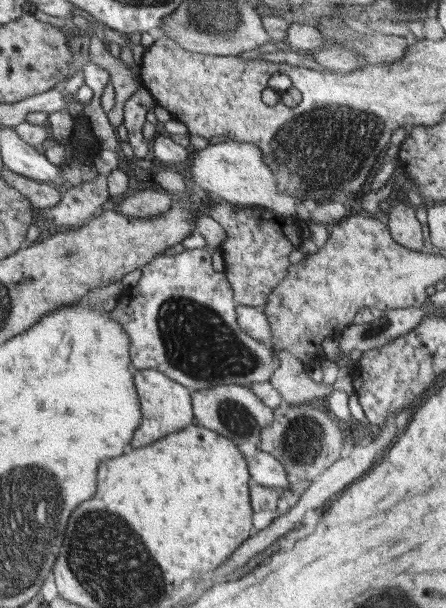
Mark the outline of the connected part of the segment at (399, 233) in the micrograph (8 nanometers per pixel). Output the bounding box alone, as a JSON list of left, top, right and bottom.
[388,201,423,251]

